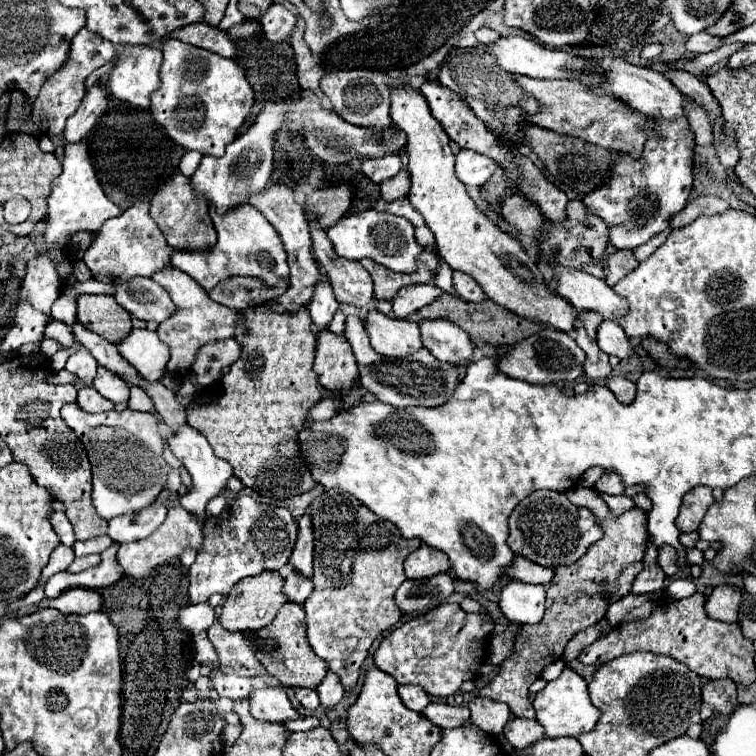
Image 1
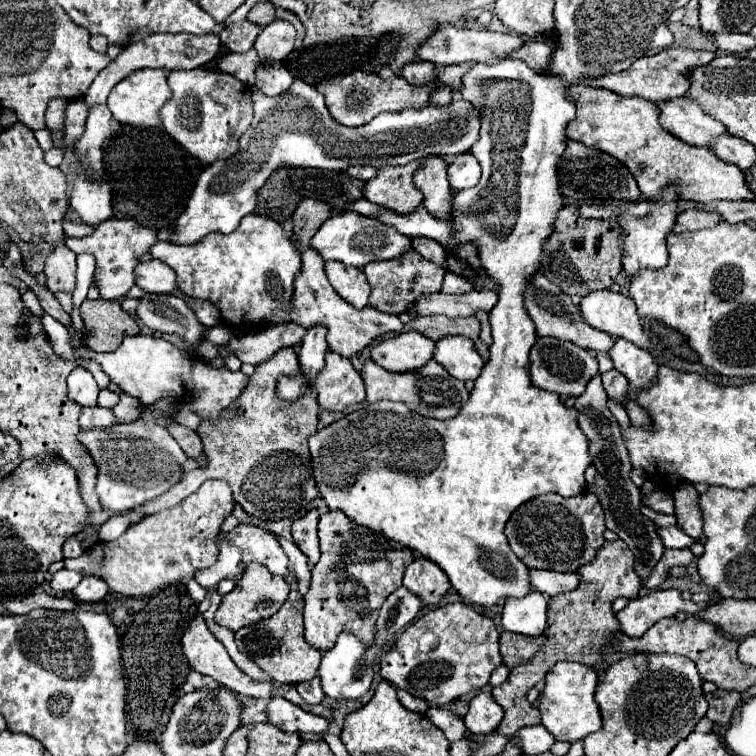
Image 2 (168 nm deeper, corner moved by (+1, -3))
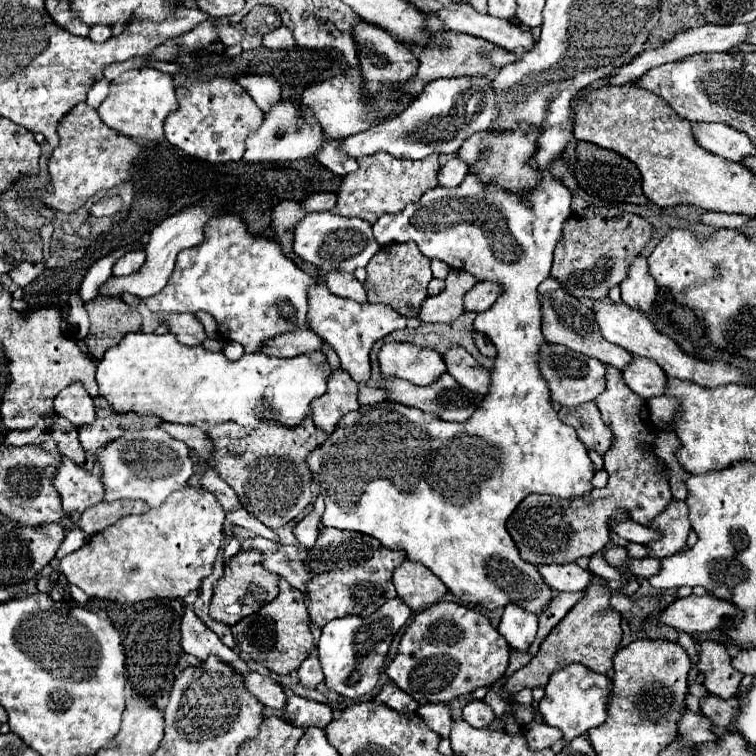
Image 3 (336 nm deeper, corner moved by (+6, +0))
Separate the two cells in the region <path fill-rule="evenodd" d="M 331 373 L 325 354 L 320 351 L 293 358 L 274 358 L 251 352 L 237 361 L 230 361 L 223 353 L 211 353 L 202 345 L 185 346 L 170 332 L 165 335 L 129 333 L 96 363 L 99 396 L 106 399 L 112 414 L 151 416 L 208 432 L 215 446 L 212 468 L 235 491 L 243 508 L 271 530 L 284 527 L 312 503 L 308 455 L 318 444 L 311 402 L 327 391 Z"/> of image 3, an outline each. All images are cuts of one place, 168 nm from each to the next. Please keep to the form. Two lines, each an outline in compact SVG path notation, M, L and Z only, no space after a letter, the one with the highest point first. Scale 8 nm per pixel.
M141 331L129 333L118 345L110 347L96 363L99 396L106 399L112 414L151 416L168 423L192 425L204 432L228 422L254 430L261 419L289 428L298 426L312 414L311 402L327 391L331 373L325 354L320 351L293 358L274 358L264 353L251 352L243 354L237 361L230 361L223 353L211 353L202 345L185 346L170 332L165 335Z
M310 415L293 428L261 419L254 430L228 422L208 431L215 446L212 468L235 491L243 508L271 530L284 527L312 503L308 455L318 447L315 428Z

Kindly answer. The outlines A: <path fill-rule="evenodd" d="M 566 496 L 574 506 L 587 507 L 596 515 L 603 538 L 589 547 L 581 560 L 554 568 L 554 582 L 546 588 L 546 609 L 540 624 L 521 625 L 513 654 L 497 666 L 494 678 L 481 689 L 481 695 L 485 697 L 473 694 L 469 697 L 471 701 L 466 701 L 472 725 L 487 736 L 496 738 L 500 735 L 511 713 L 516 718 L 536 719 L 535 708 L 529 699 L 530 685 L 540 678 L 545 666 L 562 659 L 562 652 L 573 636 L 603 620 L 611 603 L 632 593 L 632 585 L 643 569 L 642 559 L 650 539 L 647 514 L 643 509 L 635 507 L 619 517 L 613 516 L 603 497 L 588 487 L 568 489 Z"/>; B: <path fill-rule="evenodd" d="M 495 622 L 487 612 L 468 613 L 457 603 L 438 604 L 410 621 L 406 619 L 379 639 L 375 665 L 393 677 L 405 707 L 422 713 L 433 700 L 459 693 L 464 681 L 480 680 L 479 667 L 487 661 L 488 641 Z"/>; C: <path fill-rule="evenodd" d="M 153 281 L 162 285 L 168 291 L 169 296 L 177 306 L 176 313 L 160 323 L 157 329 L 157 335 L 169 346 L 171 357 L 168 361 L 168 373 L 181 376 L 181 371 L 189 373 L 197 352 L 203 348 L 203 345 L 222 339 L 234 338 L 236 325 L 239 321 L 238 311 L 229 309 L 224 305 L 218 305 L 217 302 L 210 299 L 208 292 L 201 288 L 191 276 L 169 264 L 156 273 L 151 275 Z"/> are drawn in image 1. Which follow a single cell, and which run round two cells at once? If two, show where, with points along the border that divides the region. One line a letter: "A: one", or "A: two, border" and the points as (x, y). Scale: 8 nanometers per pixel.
A: two, border (485, 697), (489, 696), (503, 702), (511, 712)
B: two, border (398, 686), (406, 683), (418, 684), (431, 699)
C: one

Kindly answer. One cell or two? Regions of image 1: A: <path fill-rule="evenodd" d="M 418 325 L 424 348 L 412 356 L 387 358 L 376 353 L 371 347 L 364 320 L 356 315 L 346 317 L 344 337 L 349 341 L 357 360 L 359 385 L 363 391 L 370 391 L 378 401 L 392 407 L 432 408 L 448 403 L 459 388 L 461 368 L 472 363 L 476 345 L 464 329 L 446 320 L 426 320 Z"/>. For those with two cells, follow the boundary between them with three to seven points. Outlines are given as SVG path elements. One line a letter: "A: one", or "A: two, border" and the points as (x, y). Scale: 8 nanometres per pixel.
A: two, border (424, 348), (426, 347), (439, 360), (461, 367)

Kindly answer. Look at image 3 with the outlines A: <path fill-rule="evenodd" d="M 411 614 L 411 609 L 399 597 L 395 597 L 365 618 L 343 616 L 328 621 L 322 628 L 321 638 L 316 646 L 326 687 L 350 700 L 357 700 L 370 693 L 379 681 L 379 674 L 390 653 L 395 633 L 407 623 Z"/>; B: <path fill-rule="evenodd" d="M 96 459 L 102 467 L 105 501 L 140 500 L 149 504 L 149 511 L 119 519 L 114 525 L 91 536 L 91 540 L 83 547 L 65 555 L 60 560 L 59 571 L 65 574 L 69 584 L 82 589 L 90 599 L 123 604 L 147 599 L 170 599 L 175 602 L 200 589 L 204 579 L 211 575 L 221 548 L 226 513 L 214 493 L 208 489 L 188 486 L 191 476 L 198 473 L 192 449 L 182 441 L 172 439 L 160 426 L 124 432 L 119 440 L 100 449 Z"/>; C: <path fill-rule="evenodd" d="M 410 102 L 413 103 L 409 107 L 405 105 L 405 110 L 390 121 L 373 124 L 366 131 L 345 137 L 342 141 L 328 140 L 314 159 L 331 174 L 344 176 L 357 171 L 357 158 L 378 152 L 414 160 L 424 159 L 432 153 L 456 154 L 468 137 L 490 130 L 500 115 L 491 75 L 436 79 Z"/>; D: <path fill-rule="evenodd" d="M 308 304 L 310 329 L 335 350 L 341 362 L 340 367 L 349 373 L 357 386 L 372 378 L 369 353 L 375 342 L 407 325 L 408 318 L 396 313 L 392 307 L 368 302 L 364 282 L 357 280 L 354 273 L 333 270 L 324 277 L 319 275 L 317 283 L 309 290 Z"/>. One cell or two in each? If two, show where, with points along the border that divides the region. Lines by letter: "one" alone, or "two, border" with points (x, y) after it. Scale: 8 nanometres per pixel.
A: one
B: two, border (187, 486), (175, 490), (159, 506), (149, 508)
C: two, border (341, 141), (341, 149), (356, 160)
D: two, border (324, 277), (325, 287), (334, 294), (351, 298), (358, 302), (367, 302)

